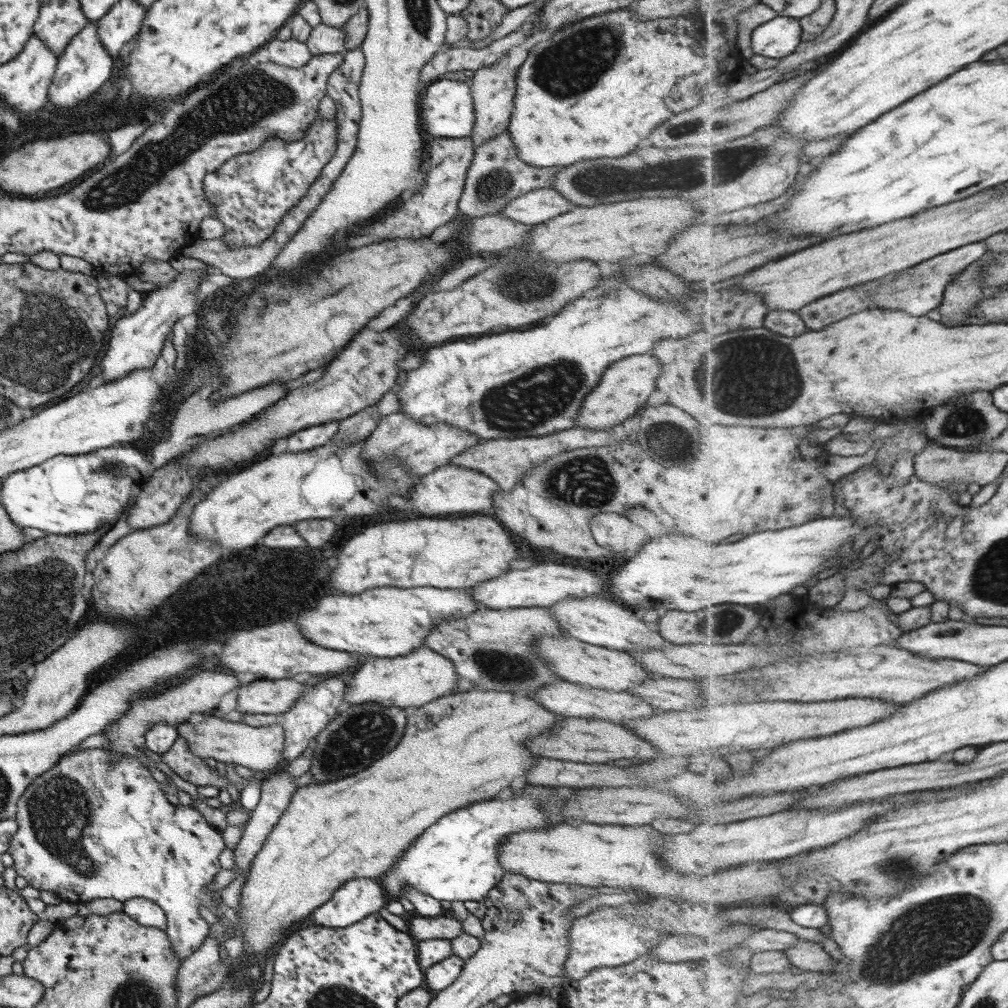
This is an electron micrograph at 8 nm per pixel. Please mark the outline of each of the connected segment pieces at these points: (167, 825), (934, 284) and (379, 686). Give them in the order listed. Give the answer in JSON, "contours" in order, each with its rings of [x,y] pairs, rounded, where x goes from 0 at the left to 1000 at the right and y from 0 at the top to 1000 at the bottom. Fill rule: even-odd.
{"contours":[[[[98,742],[77,743],[62,751],[50,764],[37,770],[26,781],[26,786],[20,790],[16,799],[17,806],[13,813],[17,815],[17,824],[11,831],[7,845],[14,852],[14,863],[16,863],[18,868],[23,869],[30,879],[40,884],[55,885],[62,894],[69,894],[76,897],[79,895],[86,896],[90,893],[95,893],[95,891],[113,891],[113,893],[119,893],[121,896],[130,891],[144,891],[153,894],[165,906],[166,922],[164,925],[167,927],[167,932],[169,932],[174,947],[179,952],[183,952],[199,938],[202,932],[207,930],[208,918],[198,908],[198,899],[204,899],[206,903],[213,907],[217,904],[216,901],[213,901],[215,887],[204,879],[218,865],[217,849],[224,841],[224,837],[222,832],[220,832],[220,825],[208,819],[195,803],[188,799],[170,798],[157,777],[149,768],[148,763],[137,753],[121,750],[120,753],[113,756],[110,755],[110,748],[107,745]]],[[[977,240],[967,241],[951,248],[931,253],[929,256],[919,259],[919,262],[913,262],[909,266],[903,266],[897,270],[893,276],[883,279],[877,278],[873,284],[865,283],[861,286],[861,300],[870,302],[874,308],[894,309],[903,311],[903,313],[915,314],[923,312],[925,308],[933,306],[937,300],[940,283],[955,271],[963,262],[972,258],[978,251],[982,250],[982,245]]],[[[423,641],[412,643],[409,648],[402,651],[373,652],[371,657],[358,660],[341,686],[340,694],[343,694],[347,699],[371,696],[383,701],[398,703],[405,702],[405,700],[417,702],[448,688],[450,680],[456,674],[446,659],[446,655]],[[344,687],[345,691],[342,693]]]]}

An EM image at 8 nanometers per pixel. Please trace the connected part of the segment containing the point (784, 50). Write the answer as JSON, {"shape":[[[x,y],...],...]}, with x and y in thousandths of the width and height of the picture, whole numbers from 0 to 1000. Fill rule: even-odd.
{"shape":[[[773,16],[744,34],[747,37],[746,54],[769,59],[788,54],[799,41],[795,19],[786,16]]]}

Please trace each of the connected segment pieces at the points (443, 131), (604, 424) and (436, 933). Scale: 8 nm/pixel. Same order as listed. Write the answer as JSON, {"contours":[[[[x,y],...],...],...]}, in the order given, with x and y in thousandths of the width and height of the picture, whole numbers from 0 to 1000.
{"contours":[[[[436,78],[427,82],[416,100],[418,124],[423,140],[432,137],[466,136],[471,124],[471,105],[466,80]]],[[[644,350],[627,352],[608,359],[598,370],[595,379],[581,393],[576,403],[570,424],[584,426],[604,426],[630,413],[639,404],[643,393],[651,388],[653,374],[658,361]]],[[[412,910],[407,915],[406,928],[413,935],[423,932],[448,933],[460,925],[459,916],[448,910]]]]}

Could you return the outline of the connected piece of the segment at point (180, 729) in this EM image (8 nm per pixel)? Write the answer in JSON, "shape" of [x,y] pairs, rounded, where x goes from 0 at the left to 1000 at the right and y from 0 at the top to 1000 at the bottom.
{"shape":[[[204,709],[193,712],[189,716],[183,716],[175,720],[177,730],[186,734],[190,743],[191,749],[202,754],[212,752],[214,755],[230,756],[236,760],[244,760],[249,764],[260,766],[264,769],[276,763],[281,756],[283,743],[282,722],[277,718],[260,722],[251,722],[240,716],[225,716],[212,709]]]}

